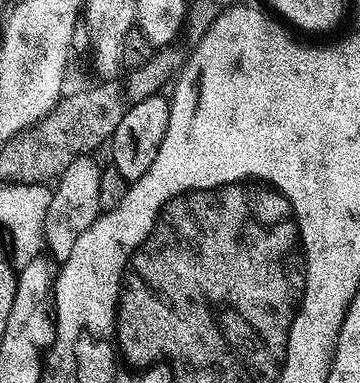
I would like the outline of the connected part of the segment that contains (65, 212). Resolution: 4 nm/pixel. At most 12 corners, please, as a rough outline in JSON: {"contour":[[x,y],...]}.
{"contour":[[73,160],[50,190],[43,244],[69,259],[101,215],[101,165]]}

